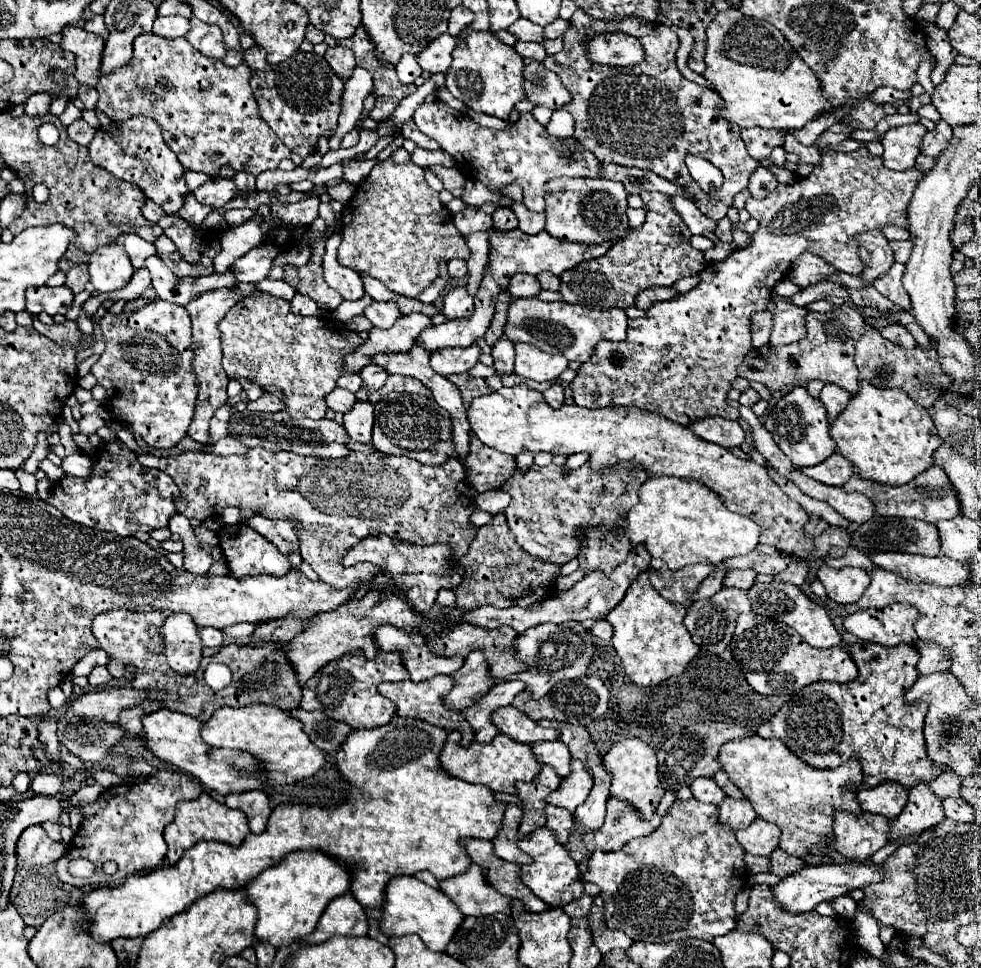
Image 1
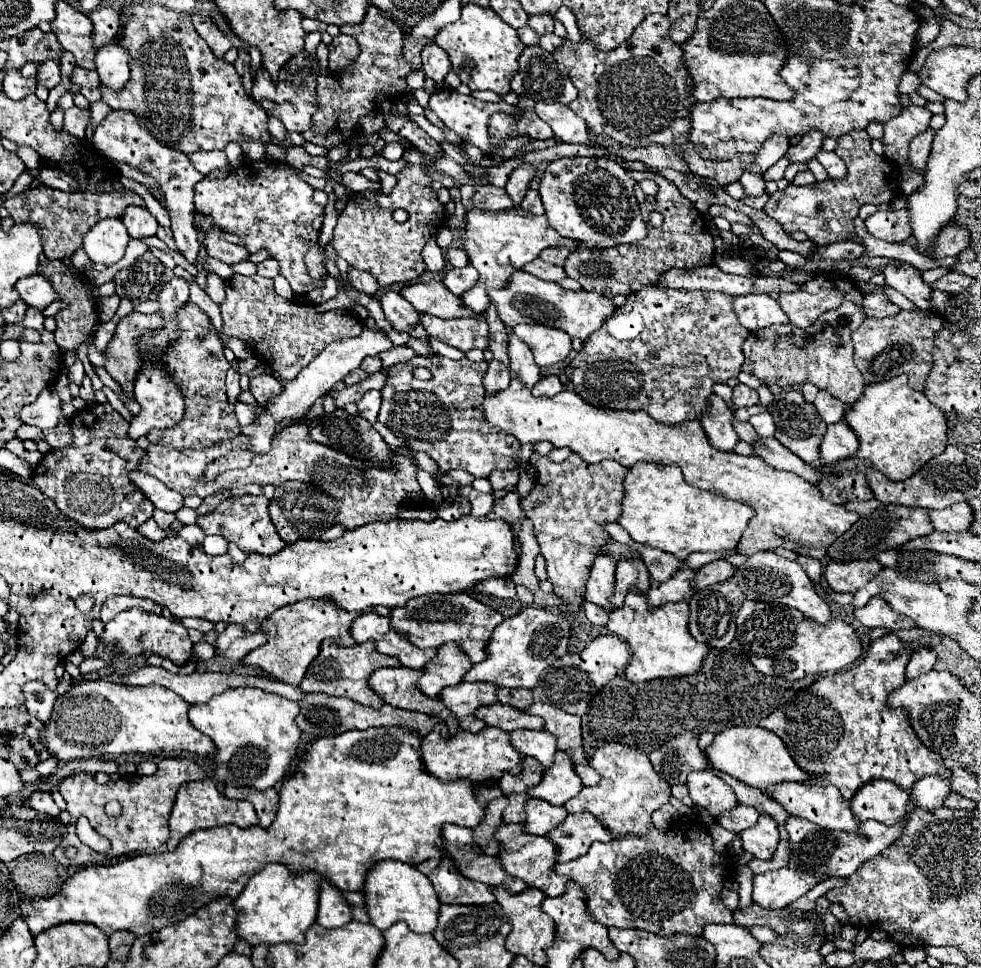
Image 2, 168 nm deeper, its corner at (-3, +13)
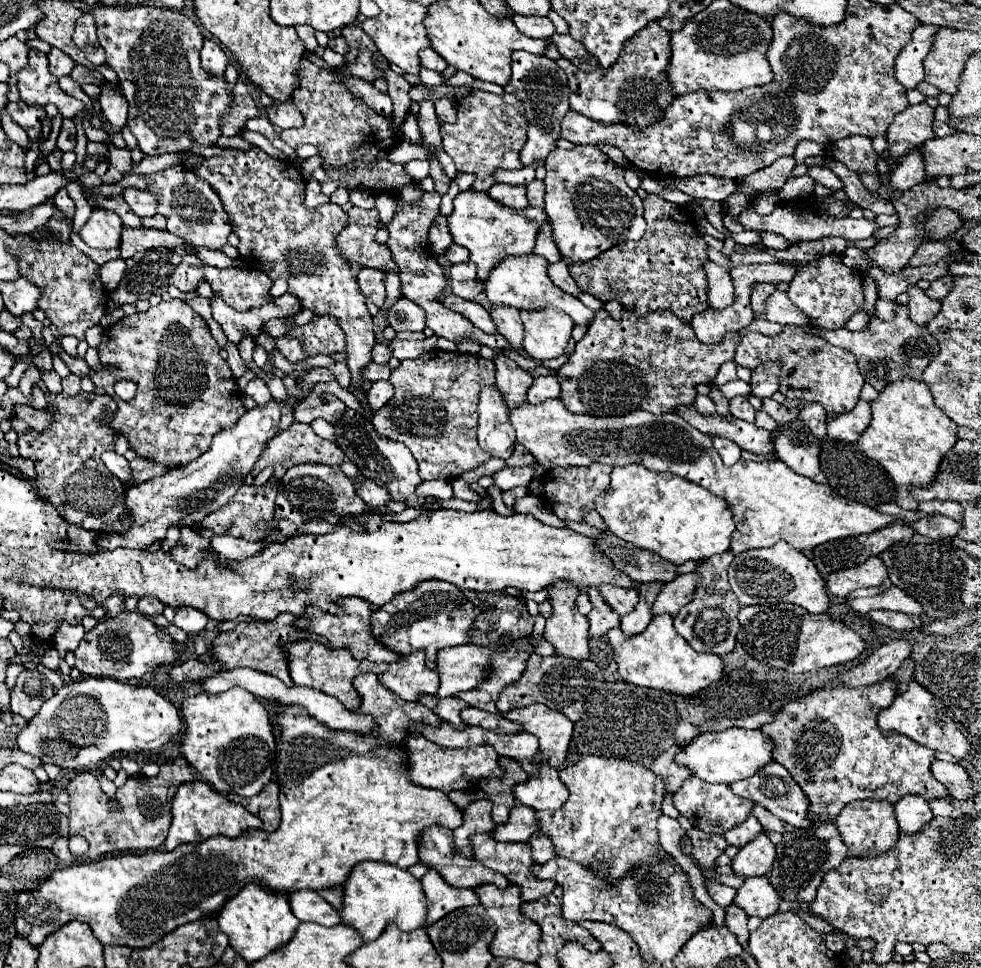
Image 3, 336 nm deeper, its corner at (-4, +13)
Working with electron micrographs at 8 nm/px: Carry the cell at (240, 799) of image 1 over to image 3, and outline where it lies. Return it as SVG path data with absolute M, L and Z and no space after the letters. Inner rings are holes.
M268 782L264 786L264 792L252 796L252 798L244 798L244 796L236 796L236 794L226 794L226 798L230 802L242 804L248 812L252 812L254 816L258 816L264 822L264 830L272 832L280 826L280 806L278 806L278 784L276 782Z

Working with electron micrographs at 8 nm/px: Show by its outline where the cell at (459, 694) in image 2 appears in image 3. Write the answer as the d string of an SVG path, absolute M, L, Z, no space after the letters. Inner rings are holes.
M420 696L418 700L420 704L424 704L426 708L430 708L432 712L436 712L440 716L440 720L450 722L454 728L466 728L466 724L460 718L460 710L466 708L466 704L458 698L436 698L436 696Z

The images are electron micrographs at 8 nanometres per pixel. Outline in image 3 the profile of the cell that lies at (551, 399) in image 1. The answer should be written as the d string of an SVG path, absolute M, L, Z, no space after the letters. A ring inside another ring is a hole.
M540 376L534 378L530 390L528 390L528 402L530 404L540 404L544 400L550 398L558 398L560 396L560 384L556 380L556 376Z

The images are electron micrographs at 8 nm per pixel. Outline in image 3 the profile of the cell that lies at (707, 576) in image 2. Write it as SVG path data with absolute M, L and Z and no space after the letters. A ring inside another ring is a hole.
M690 572L690 574L680 574L670 582L664 582L658 598L652 604L652 616L658 616L658 614L676 616L678 610L692 600L698 580L700 576Z

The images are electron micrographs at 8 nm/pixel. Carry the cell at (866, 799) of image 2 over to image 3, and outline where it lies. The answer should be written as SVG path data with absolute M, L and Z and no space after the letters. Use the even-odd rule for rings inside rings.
M858 800L848 804L836 818L836 828L842 840L850 848L852 858L860 856L878 856L888 852L898 840L898 824L894 818L894 806L890 802L872 802L872 800Z

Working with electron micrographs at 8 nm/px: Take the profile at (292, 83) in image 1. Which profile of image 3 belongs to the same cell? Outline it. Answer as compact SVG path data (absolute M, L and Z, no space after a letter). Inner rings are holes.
M288 100L288 102L282 102L282 104L276 104L274 108L266 108L266 116L268 120L282 128L282 130L288 130L288 128L300 128L304 124L304 118L302 114L296 110L294 102Z

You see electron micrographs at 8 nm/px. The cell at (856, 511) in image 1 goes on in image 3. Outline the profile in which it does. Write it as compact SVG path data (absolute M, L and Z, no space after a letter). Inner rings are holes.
M694 406L688 408L676 408L676 414L682 416L688 424L692 424L694 428L698 428L700 432L708 434L708 436L720 436L720 438L728 438L732 442L736 442L742 450L748 452L756 452L756 454L772 454L774 444L770 442L770 432L744 422L740 418L734 416L720 416L720 414L712 414L712 416L702 416L700 412L696 412Z

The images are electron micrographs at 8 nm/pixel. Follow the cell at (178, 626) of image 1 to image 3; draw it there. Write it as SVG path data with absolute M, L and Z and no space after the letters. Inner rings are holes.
M124 612L116 618L108 618L98 622L92 630L88 630L74 650L76 666L84 676L96 678L116 678L120 682L138 680L148 674L148 668L156 668L158 664L172 664L180 658L180 646L166 634L158 630L148 618L138 612Z

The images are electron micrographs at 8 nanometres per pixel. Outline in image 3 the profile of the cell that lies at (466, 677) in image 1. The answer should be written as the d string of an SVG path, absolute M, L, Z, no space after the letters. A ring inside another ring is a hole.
M412 652L396 662L390 662L388 672L378 680L402 700L416 700L418 694L434 694L438 690L438 674L424 666L422 652Z

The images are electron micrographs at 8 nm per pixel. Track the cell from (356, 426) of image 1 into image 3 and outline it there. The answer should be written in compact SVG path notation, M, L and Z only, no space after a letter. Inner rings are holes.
M378 380L372 384L372 388L368 390L368 402L372 406L372 410L382 408L384 404L388 404L388 400L394 396L394 386L386 380Z

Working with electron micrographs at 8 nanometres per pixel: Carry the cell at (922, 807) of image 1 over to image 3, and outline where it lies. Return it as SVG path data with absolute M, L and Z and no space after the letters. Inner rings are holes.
M818 824L814 828L786 832L782 842L776 846L776 860L768 874L770 884L782 894L782 900L810 904L816 898L816 890L824 874L832 868L838 868L846 854L848 846L842 842L834 824Z

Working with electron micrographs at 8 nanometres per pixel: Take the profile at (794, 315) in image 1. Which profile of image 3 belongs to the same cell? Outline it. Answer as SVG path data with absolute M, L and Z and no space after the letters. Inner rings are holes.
M826 254L818 256L816 260L802 264L794 276L794 280L788 284L788 296L790 300L810 316L812 326L836 330L846 324L846 320L860 312L864 306L862 296L862 274L858 268L850 268L842 262L838 254Z

